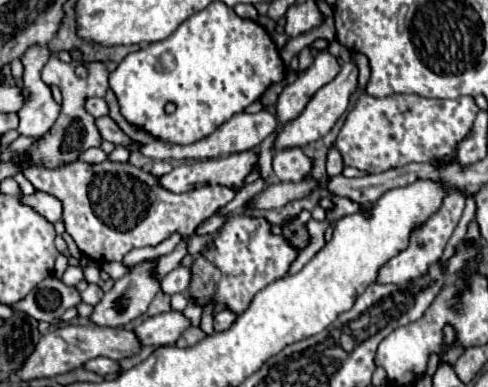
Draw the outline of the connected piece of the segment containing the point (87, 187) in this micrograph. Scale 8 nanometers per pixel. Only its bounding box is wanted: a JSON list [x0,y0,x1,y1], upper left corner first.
[22,161,234,261]

